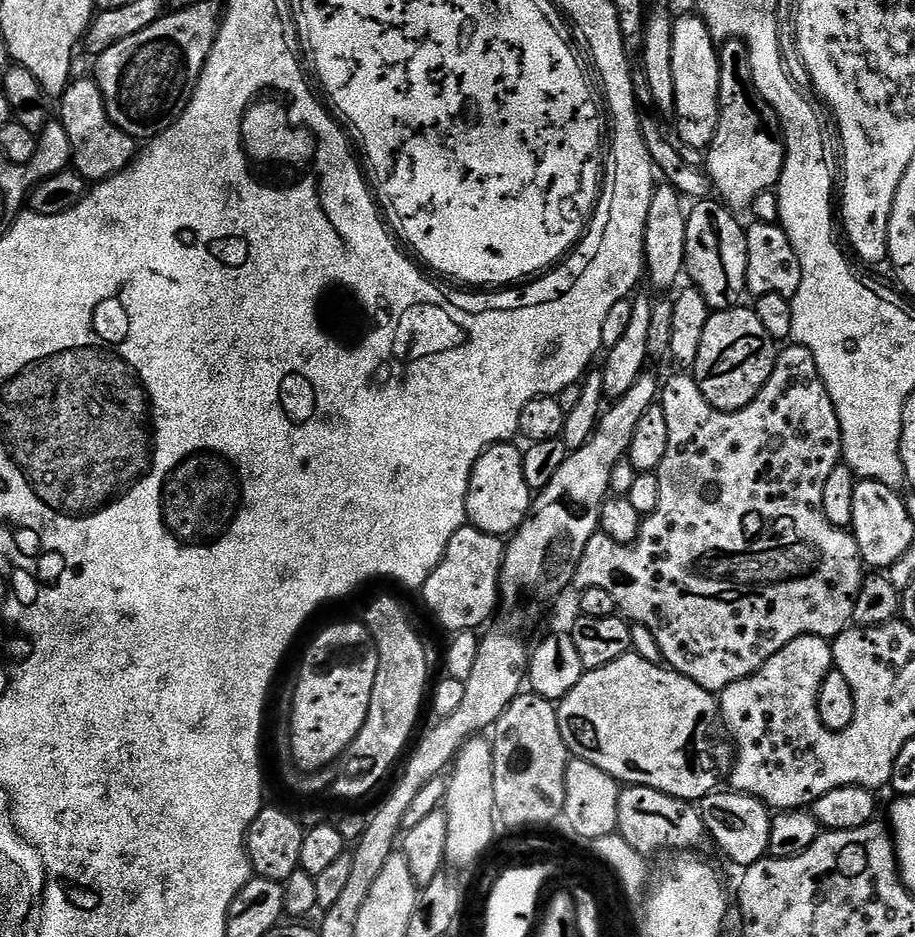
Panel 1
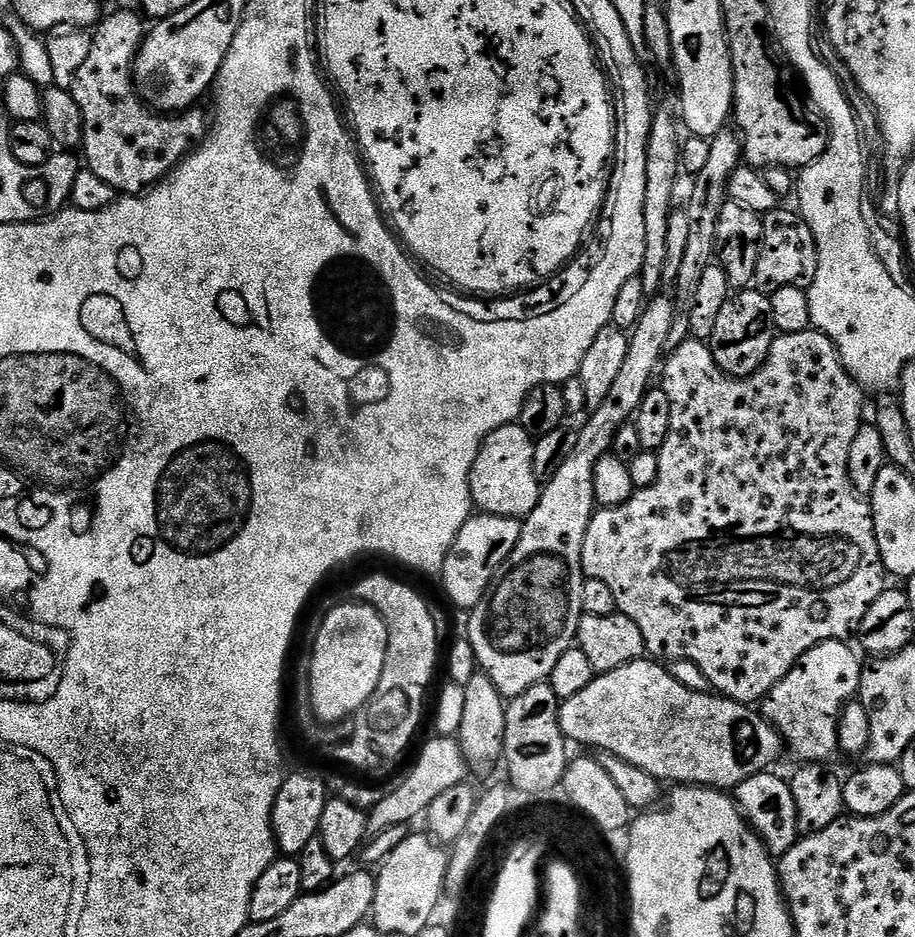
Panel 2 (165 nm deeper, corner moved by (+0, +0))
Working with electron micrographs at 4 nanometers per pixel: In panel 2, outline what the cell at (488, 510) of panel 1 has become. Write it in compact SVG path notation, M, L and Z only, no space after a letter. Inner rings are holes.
M519 422L507 424L486 438L470 470L470 494L480 512L520 520L538 506L542 481L534 474L536 440Z

